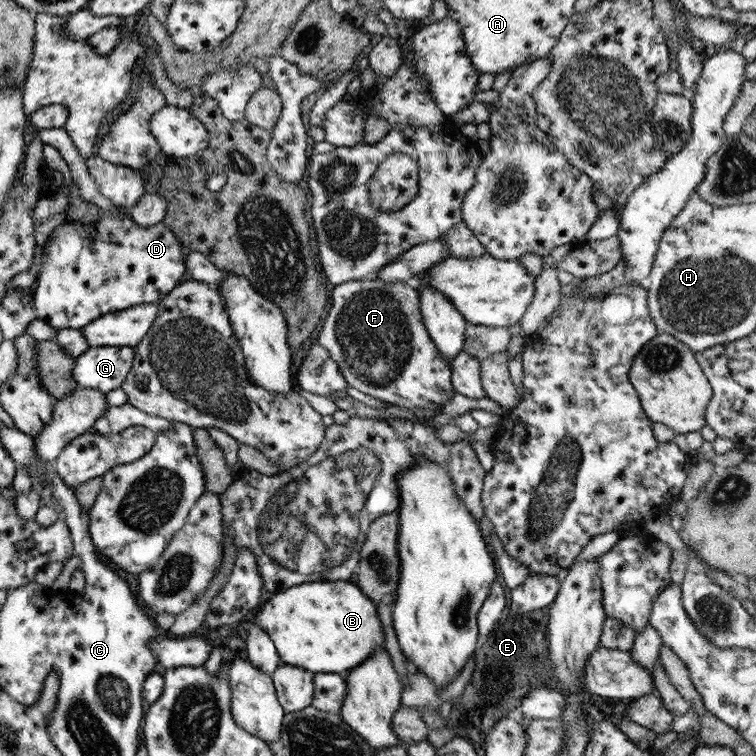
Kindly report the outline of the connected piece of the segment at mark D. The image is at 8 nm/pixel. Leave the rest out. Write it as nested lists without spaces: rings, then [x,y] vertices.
[[[99,211],[98,219],[92,225],[81,225],[80,223],[60,223],[54,231],[50,233],[46,245],[44,245],[44,259],[42,259],[42,268],[38,273],[38,278],[31,290],[32,298],[34,299],[33,307],[38,313],[38,319],[50,324],[57,331],[64,330],[66,328],[78,328],[82,329],[84,326],[93,322],[96,318],[100,318],[103,315],[109,314],[109,312],[115,312],[120,310],[127,310],[134,306],[142,304],[151,304],[152,302],[158,302],[164,299],[174,286],[182,283],[184,276],[186,276],[186,255],[182,253],[182,246],[185,246],[180,239],[176,238],[176,234],[172,229],[166,228],[166,225],[162,222],[156,223],[149,228],[144,228],[132,219],[131,211],[110,211],[110,213],[102,213]]]

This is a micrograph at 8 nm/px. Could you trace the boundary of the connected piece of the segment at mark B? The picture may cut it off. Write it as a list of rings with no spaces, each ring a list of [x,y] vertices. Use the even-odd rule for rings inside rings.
[[[349,581],[337,582],[312,582],[294,586],[286,592],[271,594],[271,597],[258,606],[254,623],[262,626],[262,629],[270,635],[272,642],[286,665],[306,669],[313,673],[334,673],[345,675],[348,670],[354,670],[358,664],[362,664],[374,650],[385,648],[386,634],[382,629],[382,623],[376,614],[374,602],[362,594],[360,587]]]

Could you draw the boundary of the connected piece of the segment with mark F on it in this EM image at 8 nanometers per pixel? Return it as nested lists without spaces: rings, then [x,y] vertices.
[[[371,276],[335,285],[330,294],[332,308],[324,320],[318,344],[329,352],[346,382],[352,388],[388,404],[409,410],[415,407],[442,410],[455,393],[451,382],[450,362],[442,358],[440,350],[432,343],[426,331],[418,288],[412,282],[380,282],[378,278]]]

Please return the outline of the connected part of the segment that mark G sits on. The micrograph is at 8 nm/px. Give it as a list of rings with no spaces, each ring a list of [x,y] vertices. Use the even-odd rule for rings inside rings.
[[[130,346],[89,347],[76,359],[74,377],[78,387],[108,393],[121,388],[132,369],[136,351]]]

